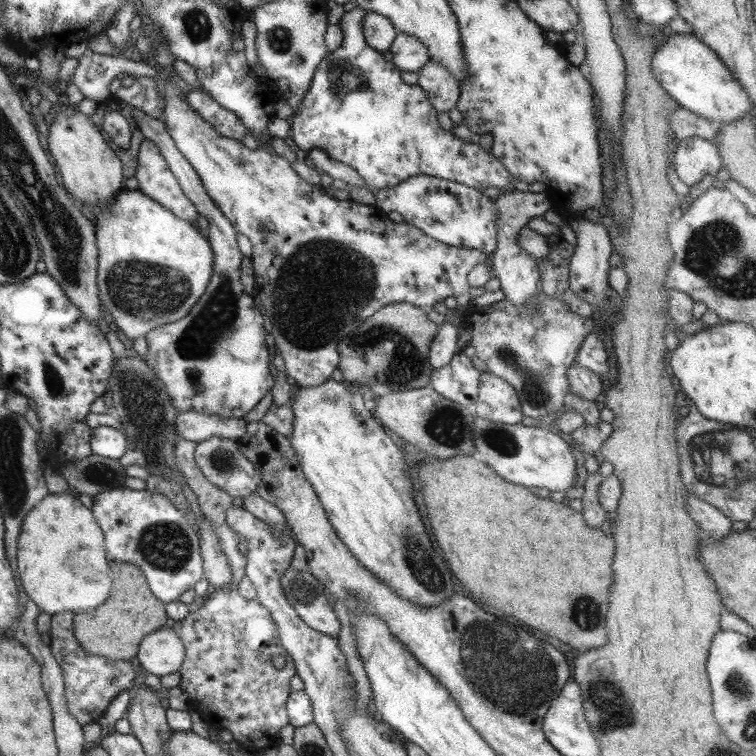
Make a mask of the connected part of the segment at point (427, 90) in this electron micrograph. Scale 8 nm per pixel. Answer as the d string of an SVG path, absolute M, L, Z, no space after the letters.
M430 59L417 73L417 85L438 113L449 112L457 106L461 88L458 80L446 70L446 66Z

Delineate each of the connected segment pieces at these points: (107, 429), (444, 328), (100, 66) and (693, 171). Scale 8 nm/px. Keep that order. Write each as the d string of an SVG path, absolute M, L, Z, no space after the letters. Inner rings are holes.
M100 425L92 429L90 446L93 454L111 459L119 459L128 449L124 432L114 427Z
M448 321L439 326L438 334L434 337L430 349L430 364L433 370L446 366L452 360L452 356L460 351L458 339L458 326Z
M91 50L80 56L70 82L74 83L86 99L104 101L112 94L110 83L116 77L133 76L135 79L161 76L158 69L142 59L127 59L122 54L107 55Z
M686 138L676 142L675 163L678 178L689 187L702 181L704 176L715 176L722 168L723 161L713 142L704 138Z

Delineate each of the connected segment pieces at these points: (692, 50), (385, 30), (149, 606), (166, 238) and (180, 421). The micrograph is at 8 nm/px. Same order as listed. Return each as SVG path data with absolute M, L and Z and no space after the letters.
M665 31L665 42L652 57L652 74L667 94L685 110L723 126L743 118L753 108L742 84L726 68L718 55L694 34Z
M366 11L362 28L364 28L365 42L368 46L381 53L391 50L398 30L390 20L375 12Z
M116 562L112 572L113 586L108 599L90 612L74 614L73 634L83 651L90 655L130 662L138 654L142 640L165 626L167 611L165 605L150 591L146 575L138 566Z
M122 190L114 196L111 200L110 206L107 210L104 210L102 214L96 215L97 228L95 230L95 236L97 237L98 247L98 270L96 270L96 280L98 288L100 288L100 304L102 308L105 308L111 315L114 324L118 326L118 334L129 343L139 336L146 336L151 330L158 326L162 326L171 322L179 321L184 318L197 302L199 298L202 298L206 287L212 278L214 272L214 253L209 241L199 230L194 226L191 226L188 221L178 218L178 215L172 213L172 211L166 209L166 207L159 205L153 198L146 196L139 190Z
M189 410L176 414L176 433L183 439L199 443L210 437L222 437L232 441L246 434L247 422L243 418L222 418L218 414L206 414Z

